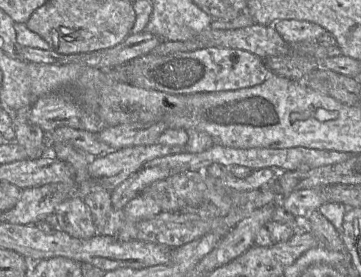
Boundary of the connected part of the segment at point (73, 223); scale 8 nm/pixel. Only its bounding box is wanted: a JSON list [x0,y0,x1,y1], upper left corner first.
[55,197,97,239]

